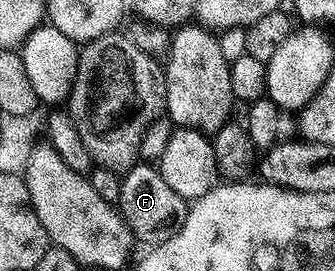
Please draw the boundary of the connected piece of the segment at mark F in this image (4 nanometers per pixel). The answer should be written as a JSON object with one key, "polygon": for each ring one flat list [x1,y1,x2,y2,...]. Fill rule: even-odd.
{"polygon":[[138,162,121,176,121,193,116,202,121,218,129,227,138,245,152,246,167,242,183,226,189,213,189,204,182,196,175,194,167,182,163,182,160,171,152,163]]}

